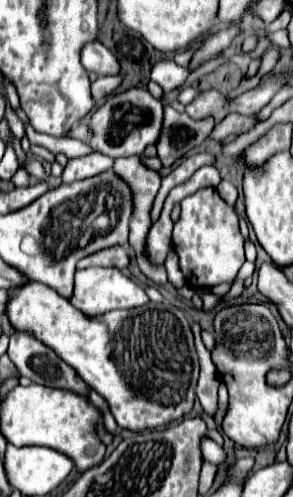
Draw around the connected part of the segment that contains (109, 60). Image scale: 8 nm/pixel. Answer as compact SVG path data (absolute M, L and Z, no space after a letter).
M98 40L84 44L84 48L80 50L80 62L88 72L96 72L100 76L120 72L118 58Z

